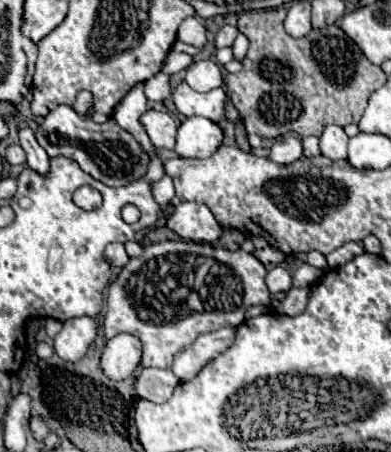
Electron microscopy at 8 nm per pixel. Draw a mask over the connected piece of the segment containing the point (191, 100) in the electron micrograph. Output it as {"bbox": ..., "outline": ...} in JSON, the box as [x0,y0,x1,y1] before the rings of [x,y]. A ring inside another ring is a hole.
{"bbox":[173,81,227,123],"outline":[[[181,81],[177,85],[177,89],[173,91],[173,103],[175,103],[177,111],[185,117],[201,115],[201,117],[207,117],[207,119],[219,123],[225,117],[227,93],[221,87],[211,89],[207,93],[199,93],[199,91],[191,89],[185,81]]]}

